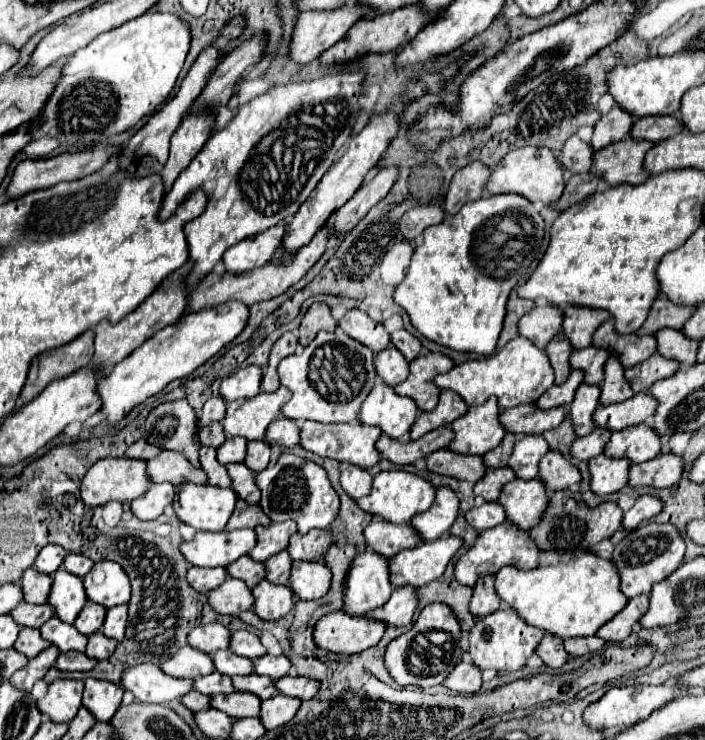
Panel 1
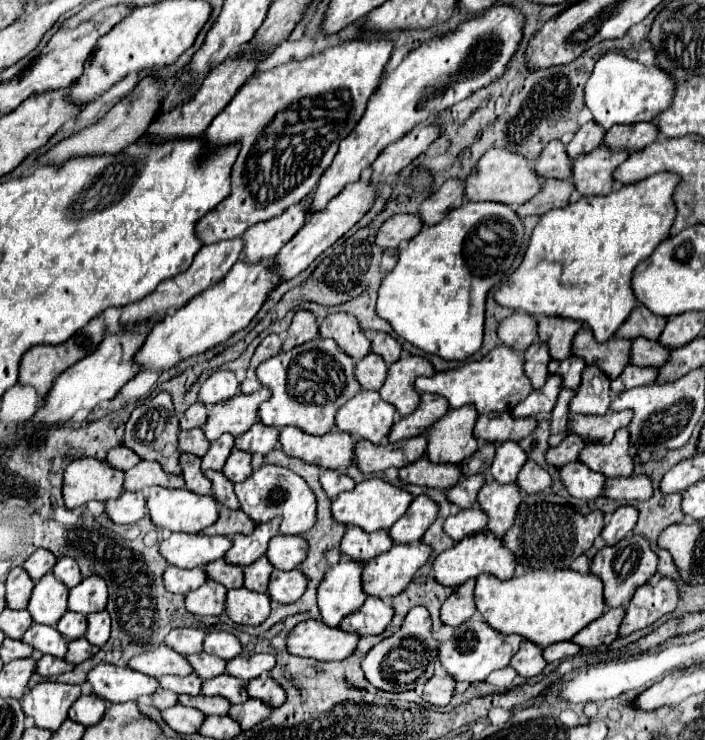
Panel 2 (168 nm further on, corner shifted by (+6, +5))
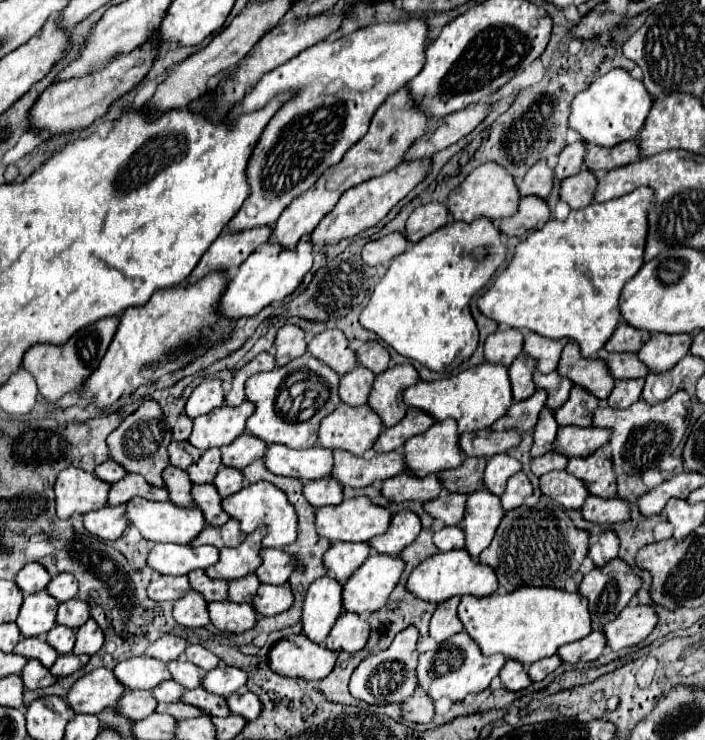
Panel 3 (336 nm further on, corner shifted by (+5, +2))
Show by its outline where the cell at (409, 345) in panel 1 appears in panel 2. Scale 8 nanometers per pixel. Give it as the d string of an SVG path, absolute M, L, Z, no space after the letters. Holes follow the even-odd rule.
M376 332L372 340L372 352L380 354L386 360L386 364L394 364L402 354L402 344L386 332Z

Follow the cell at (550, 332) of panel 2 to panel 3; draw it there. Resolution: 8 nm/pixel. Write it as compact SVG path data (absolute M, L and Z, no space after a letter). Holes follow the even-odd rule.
M533 331L523 333L523 353L531 355L537 361L537 371L539 373L549 373L555 371L557 359L565 347L567 339L545 339Z

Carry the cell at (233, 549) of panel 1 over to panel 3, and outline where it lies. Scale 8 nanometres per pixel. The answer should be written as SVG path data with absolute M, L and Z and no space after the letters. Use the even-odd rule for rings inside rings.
M157 543L149 557L147 565L161 575L187 575L193 569L207 569L215 565L219 551L215 547L191 547L175 543Z

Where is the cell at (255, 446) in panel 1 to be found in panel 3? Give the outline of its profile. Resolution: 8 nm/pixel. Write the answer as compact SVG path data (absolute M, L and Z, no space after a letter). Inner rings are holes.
M219 467L213 485L217 487L217 493L221 497L229 497L241 489L241 481L243 481L241 471L237 471L233 467Z

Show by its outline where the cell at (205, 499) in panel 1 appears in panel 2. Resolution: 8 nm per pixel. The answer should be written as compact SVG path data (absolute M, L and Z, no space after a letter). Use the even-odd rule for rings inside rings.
M152 486L144 490L148 516L158 528L172 532L202 532L218 520L218 504L212 496Z

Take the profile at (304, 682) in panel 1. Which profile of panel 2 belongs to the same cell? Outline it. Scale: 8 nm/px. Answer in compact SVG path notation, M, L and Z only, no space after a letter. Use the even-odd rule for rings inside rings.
M264 674L264 676L258 676L256 680L250 680L248 694L250 694L250 698L260 698L272 706L280 706L286 700L284 688L280 688L280 684L276 684L276 680L272 680L270 674Z

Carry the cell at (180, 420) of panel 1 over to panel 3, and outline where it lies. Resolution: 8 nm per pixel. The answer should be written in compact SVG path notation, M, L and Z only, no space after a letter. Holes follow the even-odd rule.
M145 401L107 439L109 459L113 459L121 467L125 467L127 473L141 475L153 487L163 487L161 471L169 465L169 457L167 457L169 443L171 443L171 429L165 423L165 415L155 401Z

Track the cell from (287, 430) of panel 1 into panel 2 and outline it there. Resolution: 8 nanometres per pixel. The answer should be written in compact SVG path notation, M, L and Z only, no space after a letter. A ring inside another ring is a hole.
M256 422L246 434L236 438L236 448L246 450L250 454L256 454L256 452L268 454L268 452L272 452L276 448L278 436L280 436L278 428L268 428L266 424Z

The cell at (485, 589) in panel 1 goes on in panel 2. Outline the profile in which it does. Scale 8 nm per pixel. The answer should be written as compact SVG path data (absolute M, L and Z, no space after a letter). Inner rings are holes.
M468 580L468 584L462 584L460 588L456 588L454 594L442 604L440 616L444 624L460 626L462 622L466 622L476 614L474 586L476 586L476 580Z

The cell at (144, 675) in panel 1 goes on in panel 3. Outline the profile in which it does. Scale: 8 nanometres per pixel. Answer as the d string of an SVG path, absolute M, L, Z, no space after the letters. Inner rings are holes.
M99 667L73 683L65 701L75 713L91 713L97 715L107 707L115 707L115 703L123 695L121 683L117 683L111 669Z

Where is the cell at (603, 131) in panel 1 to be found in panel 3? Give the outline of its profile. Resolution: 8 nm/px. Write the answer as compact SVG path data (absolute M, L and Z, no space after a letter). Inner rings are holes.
M575 141L575 143L567 145L559 153L559 161L557 161L557 167L555 167L555 177L565 179L565 177L571 177L571 175L579 173L581 167L583 167L585 151L587 151L585 143L581 143L581 141Z

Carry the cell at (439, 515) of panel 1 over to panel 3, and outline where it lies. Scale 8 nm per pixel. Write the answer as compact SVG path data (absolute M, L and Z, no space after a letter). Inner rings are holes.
M401 511L397 515L393 515L389 529L383 535L377 535L373 539L369 539L369 547L375 549L377 553L383 555L399 555L411 541L415 541L415 537L421 531L421 521L415 513L411 511Z

